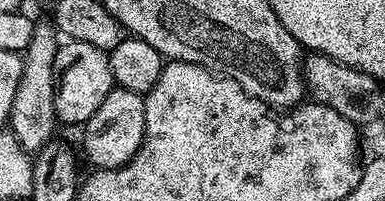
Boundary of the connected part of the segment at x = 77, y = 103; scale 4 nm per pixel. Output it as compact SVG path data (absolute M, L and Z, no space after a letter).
M68 40L60 44L55 57L55 116L60 122L68 121L75 125L78 121L90 122L104 108L107 96L111 93L113 76L110 56L102 48L90 45L87 42Z

